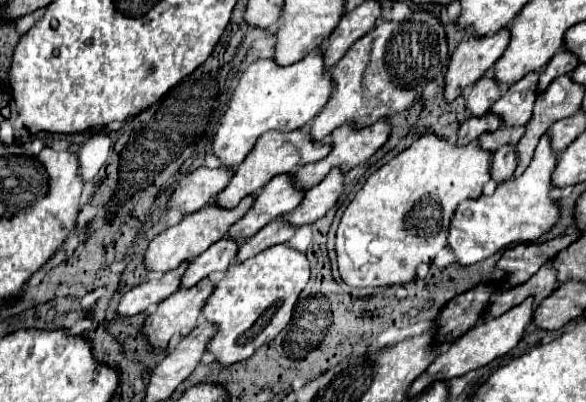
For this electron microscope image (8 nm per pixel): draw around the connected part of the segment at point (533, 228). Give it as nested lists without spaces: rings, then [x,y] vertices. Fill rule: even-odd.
[[[544,135],[530,165],[518,179],[502,181],[488,197],[480,195],[474,201],[462,201],[462,205],[458,205],[448,235],[448,245],[456,253],[456,263],[474,265],[506,249],[508,245],[532,243],[560,221],[560,205],[550,197],[554,191],[552,171],[556,161],[558,157],[550,145],[550,135]]]

